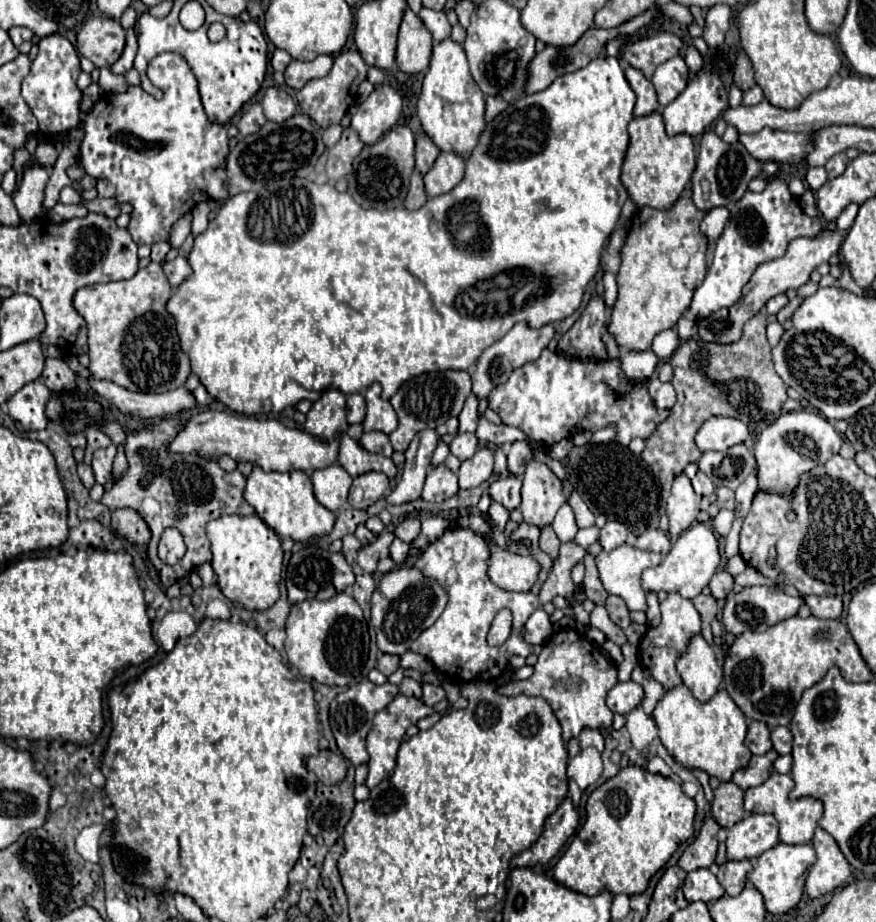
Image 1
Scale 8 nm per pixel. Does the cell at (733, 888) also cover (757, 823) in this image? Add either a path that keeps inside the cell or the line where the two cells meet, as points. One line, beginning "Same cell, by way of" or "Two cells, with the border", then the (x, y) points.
Two cells, with the border (727, 861), (738, 861), (745, 859), (753, 861)

